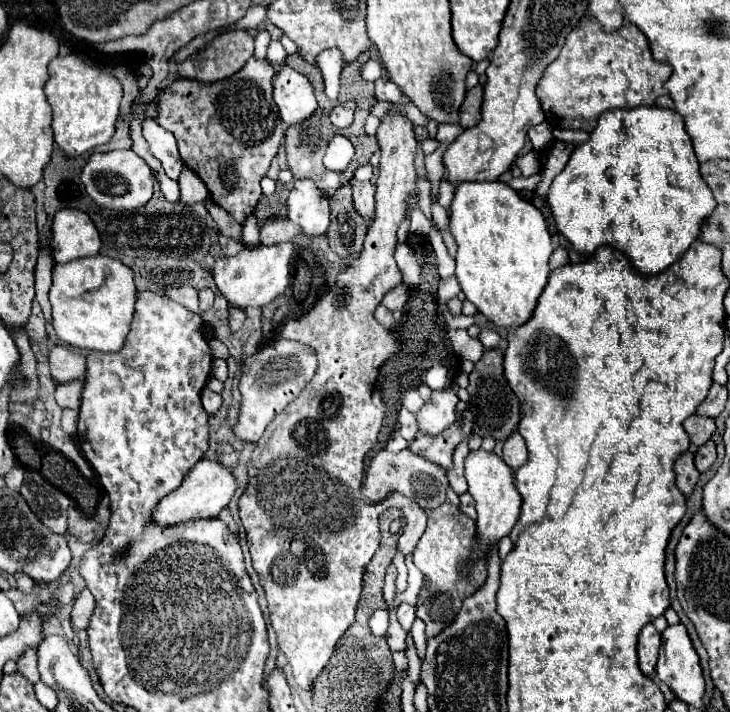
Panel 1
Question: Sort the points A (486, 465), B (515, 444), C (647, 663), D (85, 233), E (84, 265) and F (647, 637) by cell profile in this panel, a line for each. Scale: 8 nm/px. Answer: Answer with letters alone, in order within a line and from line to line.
A
B
C F
D
E

